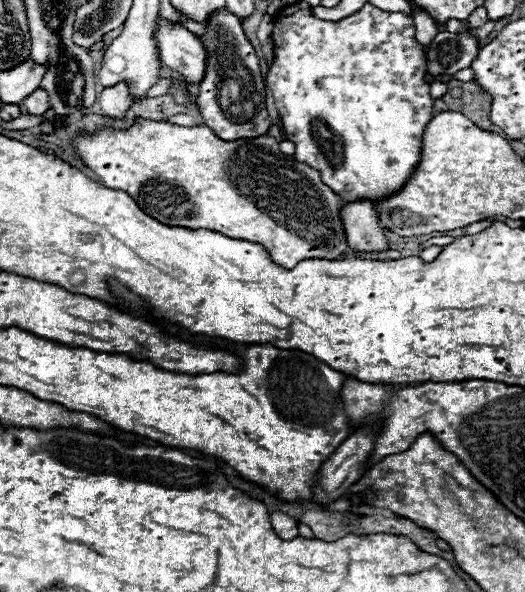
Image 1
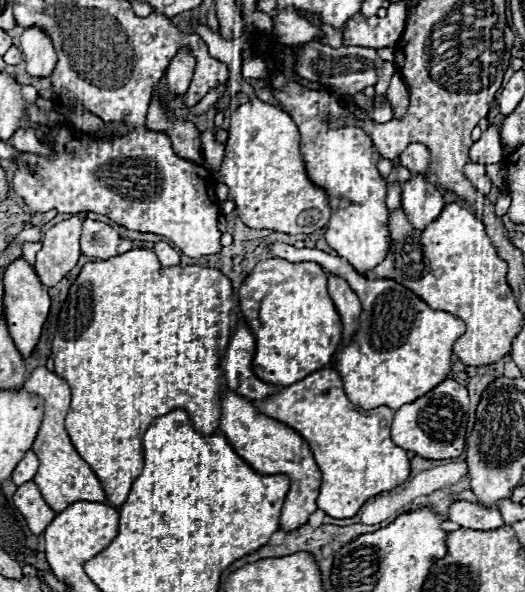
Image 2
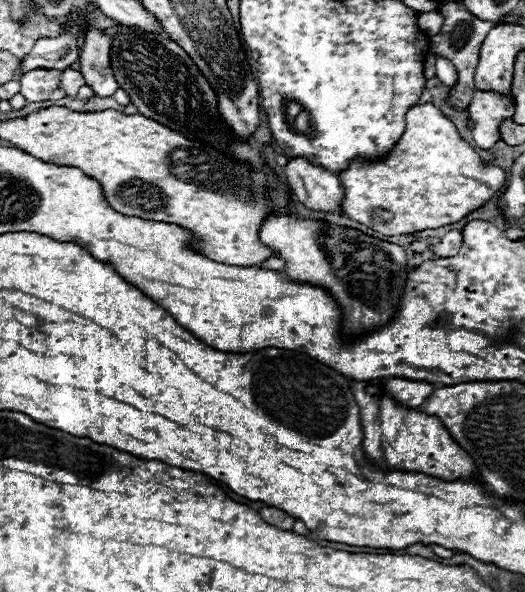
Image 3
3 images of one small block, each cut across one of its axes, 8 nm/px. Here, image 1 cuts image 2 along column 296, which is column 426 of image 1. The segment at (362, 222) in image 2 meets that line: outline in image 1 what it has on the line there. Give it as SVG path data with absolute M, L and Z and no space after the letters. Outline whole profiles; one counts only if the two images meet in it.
M298 2L298 4L284 6L280 16L276 18L276 24L272 30L272 44L274 44L274 62L268 70L266 86L274 94L276 108L282 118L288 140L292 140L296 144L294 158L316 168L320 172L324 184L328 184L338 196L342 196L348 202L354 202L354 200L374 202L374 200L382 200L382 198L396 194L410 180L410 176L414 174L414 170L422 158L422 136L424 136L426 124L432 120L432 106L434 106L434 100L428 92L428 82L426 82L424 46L416 40L416 28L414 28L412 18L408 18L402 12L386 12L372 4L366 4L360 12L352 14L348 18L342 18L340 22L328 22L328 20L318 20L316 16L312 16L312 10L306 2Z

